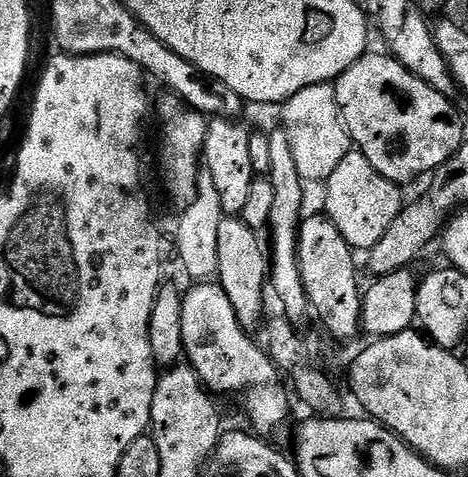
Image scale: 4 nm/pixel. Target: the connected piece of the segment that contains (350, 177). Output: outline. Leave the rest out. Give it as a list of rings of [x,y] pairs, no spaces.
[[[352,150],[338,163],[337,170],[329,175],[325,181],[327,187],[327,219],[333,221],[337,230],[349,242],[352,250],[369,250],[385,238],[385,230],[393,223],[393,218],[402,212],[405,199],[401,193],[400,185],[390,181],[389,178],[379,176],[372,163],[365,158],[365,154]]]

